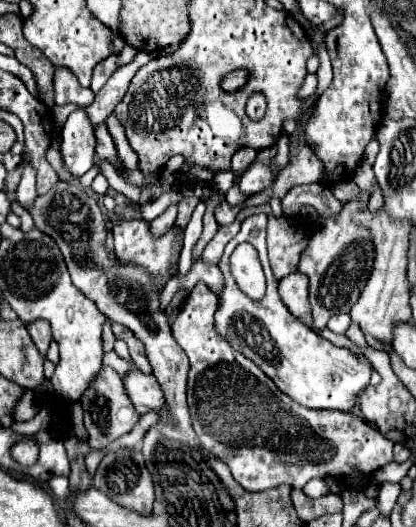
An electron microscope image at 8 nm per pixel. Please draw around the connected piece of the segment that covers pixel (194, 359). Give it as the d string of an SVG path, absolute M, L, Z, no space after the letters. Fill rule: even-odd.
M199 281L195 285L195 289L189 293L189 297L185 299L185 303L183 303L183 307L181 307L177 319L173 321L171 329L173 329L173 337L177 339L177 343L181 345L181 349L183 349L183 351L187 353L187 357L189 357L187 405L189 405L189 411L191 411L191 421L193 421L193 429L195 429L195 433L197 433L197 437L199 437L199 443L201 443L209 453L213 453L217 459L221 459L221 461L225 461L225 463L229 465L229 469L231 469L231 473L233 473L233 477L235 477L235 481L237 481L243 489L247 489L247 491L265 491L265 489L271 489L271 487L279 487L279 485L283 485L283 483L287 483L287 485L291 485L291 487L303 487L303 485L305 485L309 479L313 479L313 477L319 477L319 479L325 479L325 477L345 479L345 477L349 477L349 469L357 469L357 473L365 473L365 477L369 477L369 475L373 475L379 467L383 467L383 465L387 465L387 463L393 461L393 441L389 441L385 435L381 435L381 431L379 431L377 427L369 425L365 419L361 419L361 417L357 417L357 415L353 415L353 413L339 413L339 411L335 413L335 411L315 411L315 409L307 409L307 407L301 407L301 405L297 405L295 401L291 401L285 393L281 393L281 391L275 387L275 383L273 383L253 361L249 361L247 357L243 357L241 353L237 353L237 351L215 331L215 319L213 319L213 315L215 315L217 307L219 307L219 297L217 297L215 293L211 293L209 287L207 287L203 281ZM231 365L233 365L233 399L231 399L231 395L227 393L227 391L231 389Z

